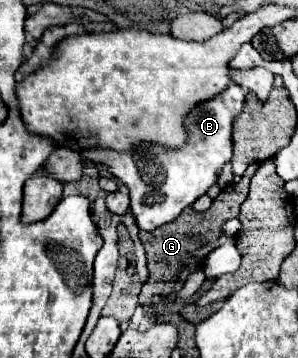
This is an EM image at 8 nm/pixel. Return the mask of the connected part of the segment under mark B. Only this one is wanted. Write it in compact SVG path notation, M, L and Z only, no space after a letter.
M230 84L212 100L196 104L184 118L188 130L186 144L180 148L164 148L160 144L136 144L128 152L108 148L82 150L82 158L106 164L108 170L122 180L130 190L130 212L140 230L156 230L172 222L196 198L204 196L210 186L218 182L224 164L232 158L232 120L242 112L244 92L240 86Z

